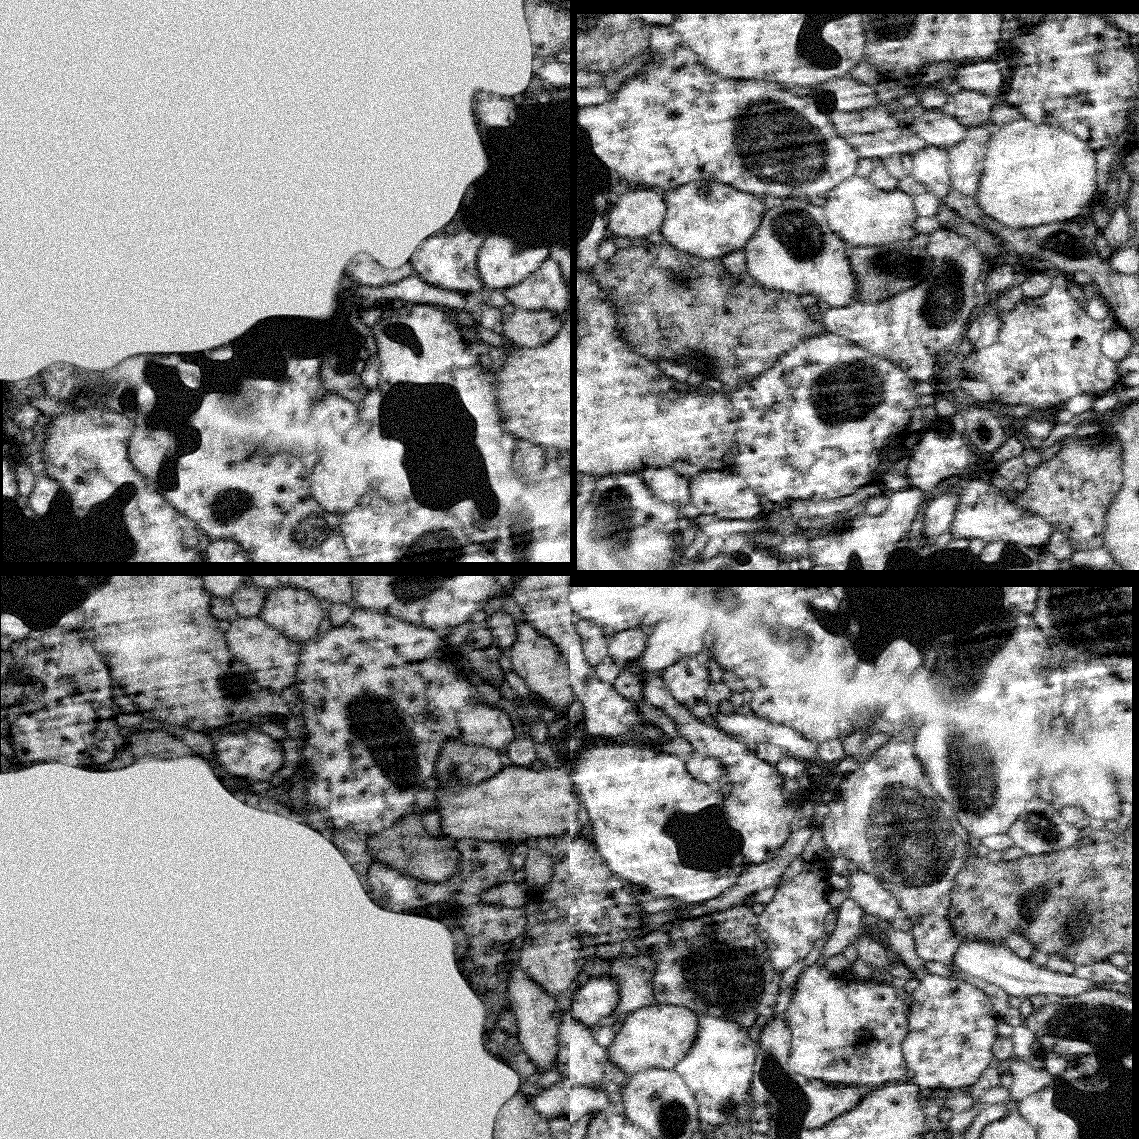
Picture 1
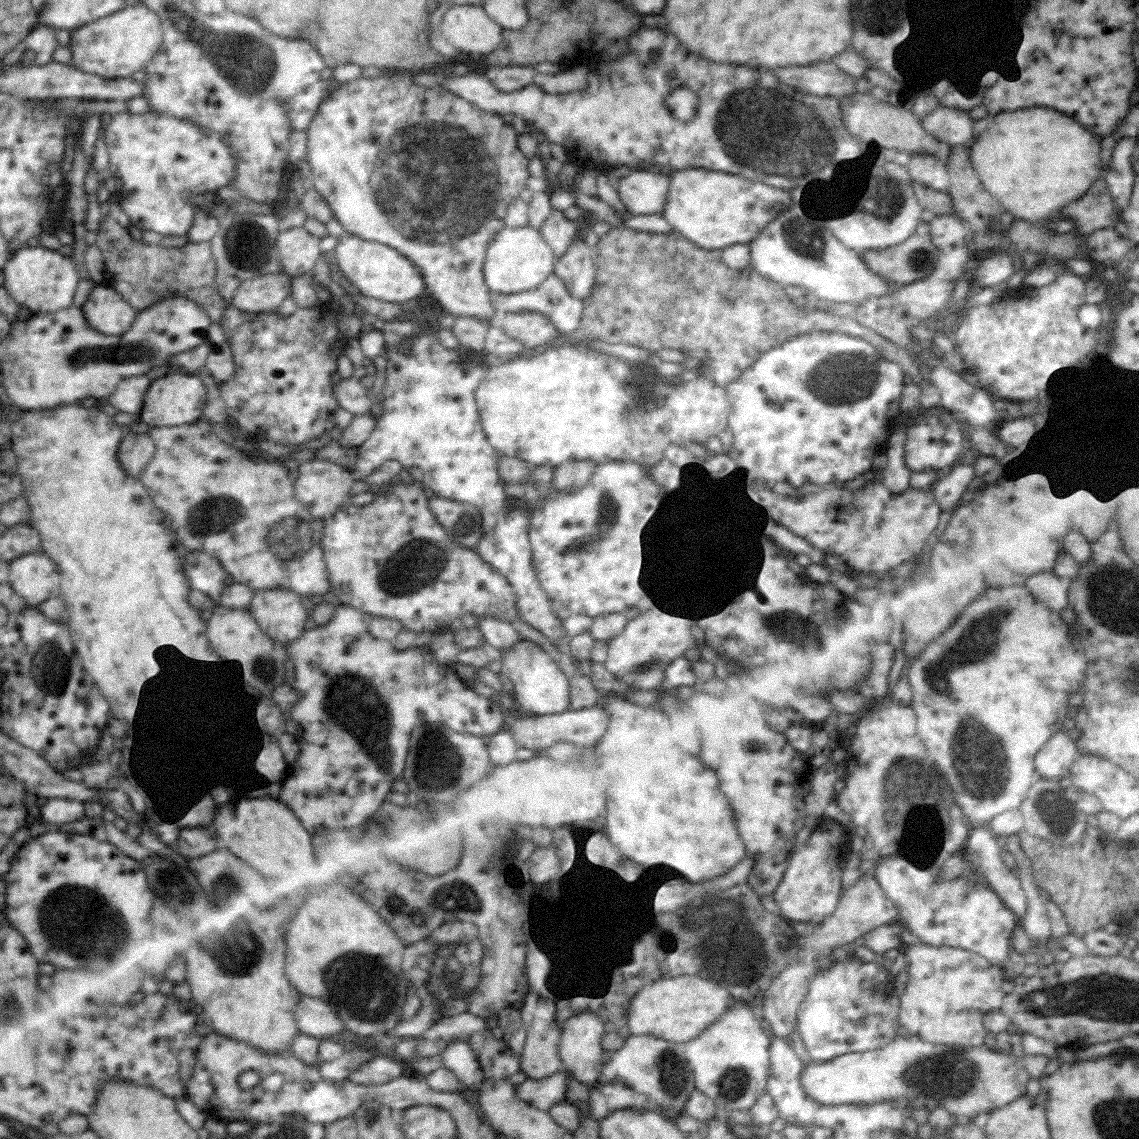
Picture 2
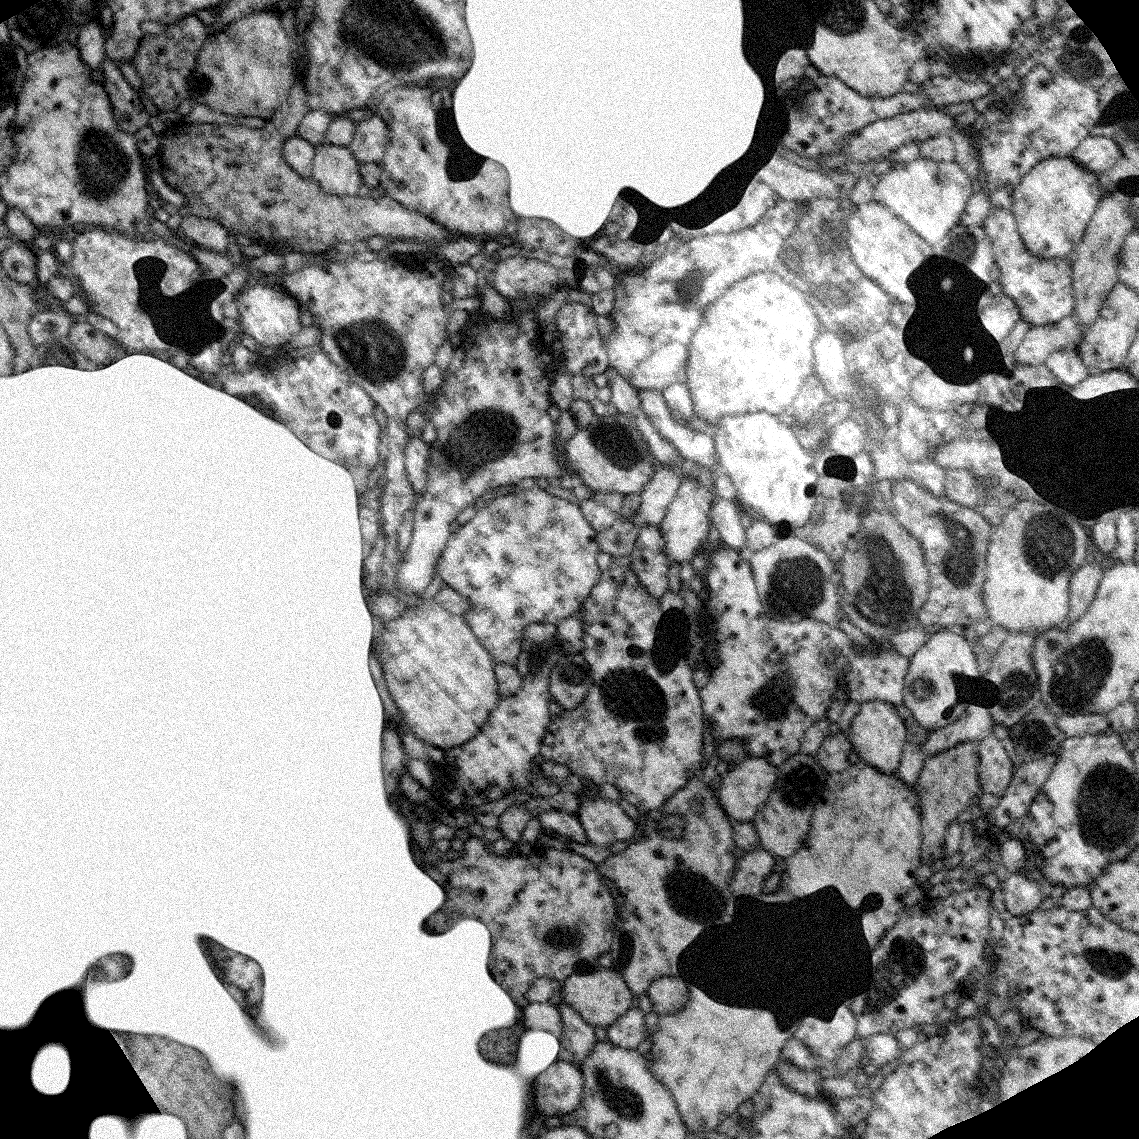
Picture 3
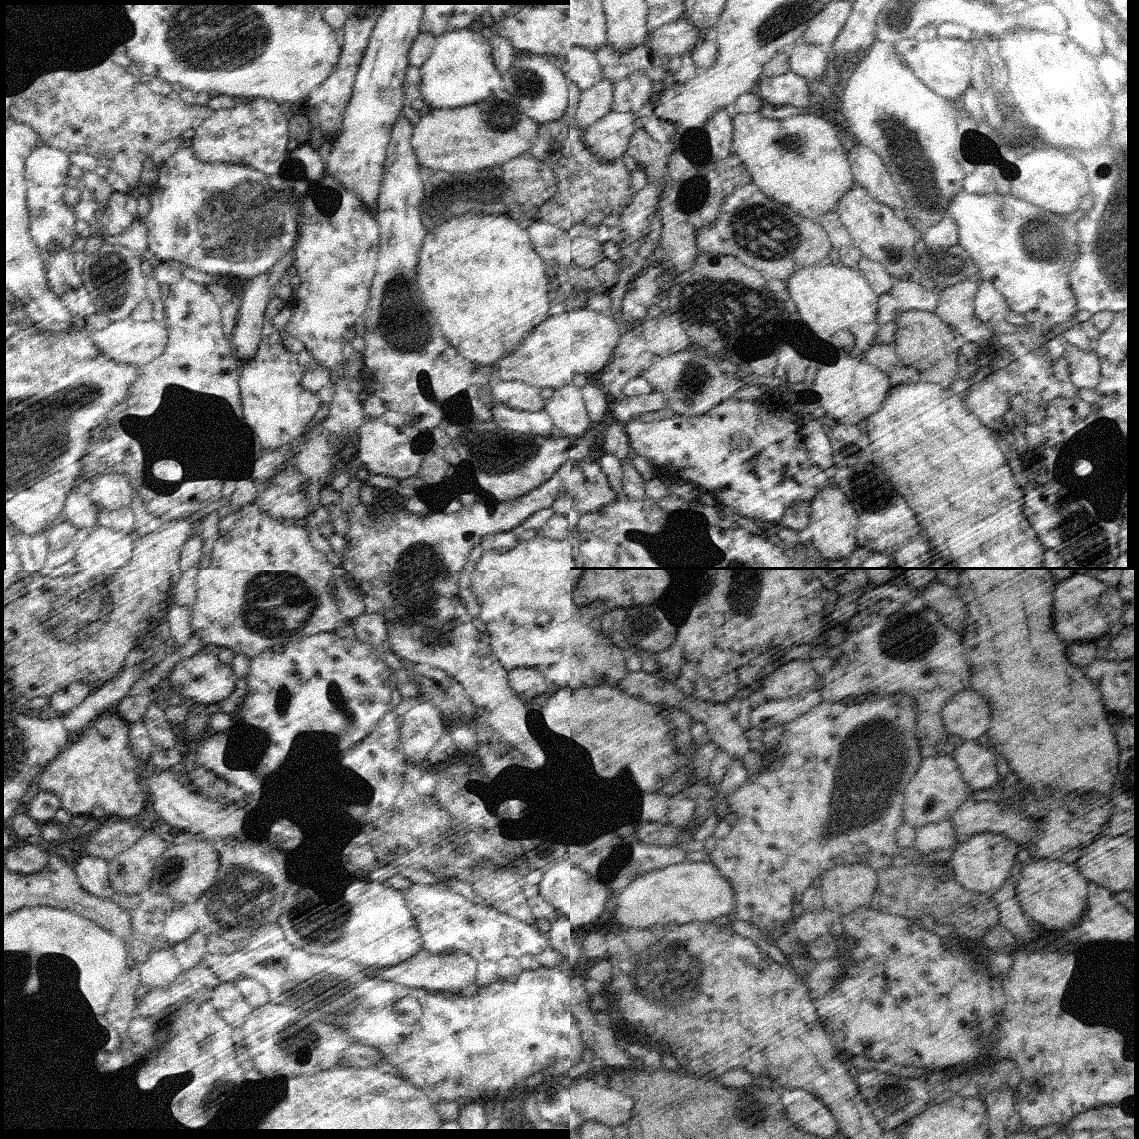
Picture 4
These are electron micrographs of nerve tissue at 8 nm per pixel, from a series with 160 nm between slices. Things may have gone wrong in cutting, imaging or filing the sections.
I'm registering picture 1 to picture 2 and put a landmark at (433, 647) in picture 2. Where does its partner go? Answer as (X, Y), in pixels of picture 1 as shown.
(450, 653)

